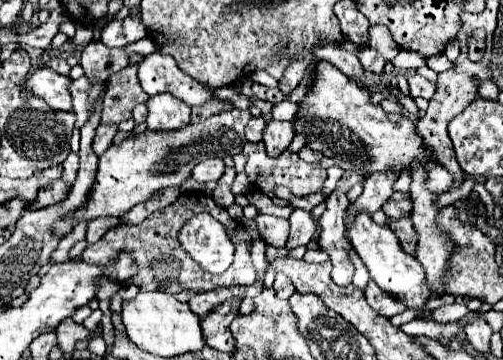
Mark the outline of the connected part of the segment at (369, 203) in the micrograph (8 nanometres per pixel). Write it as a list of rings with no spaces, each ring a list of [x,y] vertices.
[[[373,173],[365,183],[363,183],[363,193],[359,195],[359,199],[355,203],[351,203],[351,207],[347,209],[347,215],[357,213],[357,209],[365,209],[371,215],[383,207],[383,203],[393,195],[393,183],[395,183],[395,175],[393,173]]]

